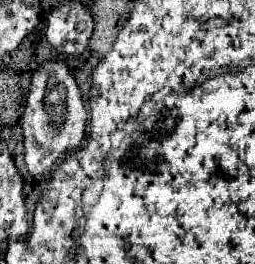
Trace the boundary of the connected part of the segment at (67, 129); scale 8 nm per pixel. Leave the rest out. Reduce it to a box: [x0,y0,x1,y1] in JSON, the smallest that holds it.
[22,63,86,179]

